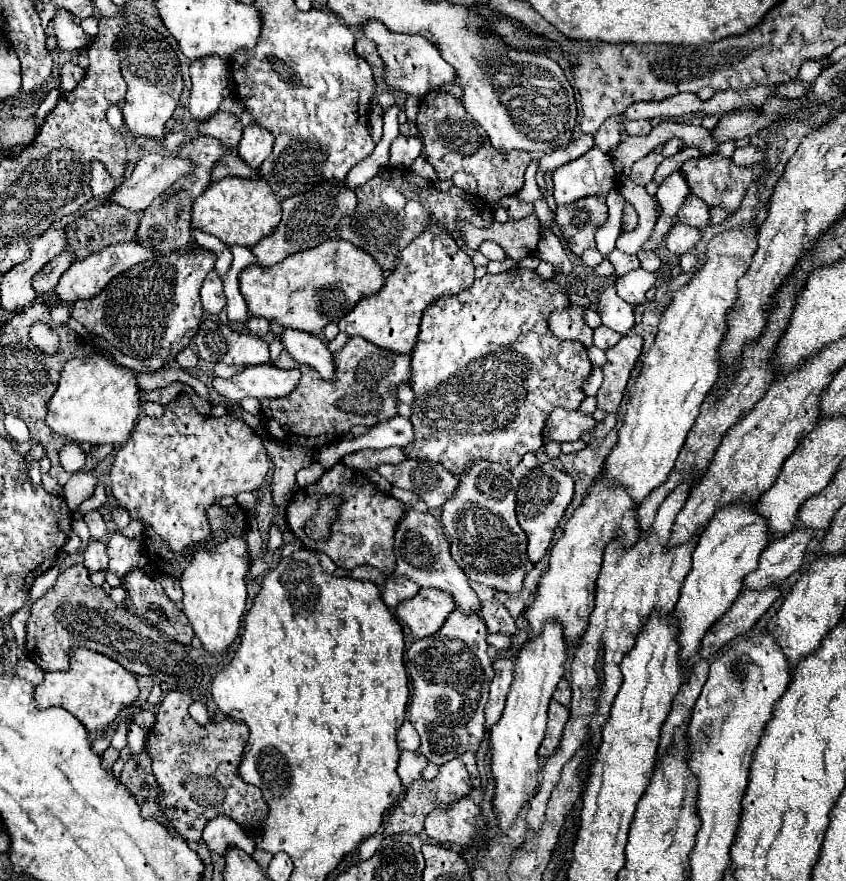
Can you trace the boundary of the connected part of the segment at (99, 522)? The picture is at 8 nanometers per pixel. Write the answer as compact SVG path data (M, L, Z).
M97 510L85 514L85 524L89 526L89 532L91 532L91 540L105 540L107 538L107 526L105 526L105 520L101 518L101 514Z

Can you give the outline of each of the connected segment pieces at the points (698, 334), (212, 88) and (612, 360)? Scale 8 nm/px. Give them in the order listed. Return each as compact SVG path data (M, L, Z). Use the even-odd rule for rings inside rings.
M745 226L715 236L703 266L689 284L673 294L671 306L661 316L655 342L645 354L641 374L629 394L617 446L605 462L605 478L623 486L637 506L667 480L707 392L719 378L717 346L725 334L727 312L737 300L737 278L747 272L757 248L755 232L753 226Z
M201 58L191 64L189 72L193 82L189 112L195 120L205 122L219 112L223 100L233 92L229 64L221 58Z
M629 332L613 348L605 352L607 354L607 364L603 366L605 380L597 392L597 408L603 408L605 412L617 412L631 370L637 358L641 356L641 348L643 338L637 336L635 332Z

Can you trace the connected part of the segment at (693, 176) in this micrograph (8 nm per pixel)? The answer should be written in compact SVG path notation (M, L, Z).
M709 154L699 156L693 160L683 162L681 174L685 176L691 192L705 200L709 206L721 206L727 212L735 212L741 204L741 200L747 194L747 188L765 172L765 164L753 164L753 166L737 166L731 158L725 158L721 154Z

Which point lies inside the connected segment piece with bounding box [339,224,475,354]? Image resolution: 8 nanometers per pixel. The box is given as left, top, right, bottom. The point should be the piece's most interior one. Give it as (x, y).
(433, 265)

